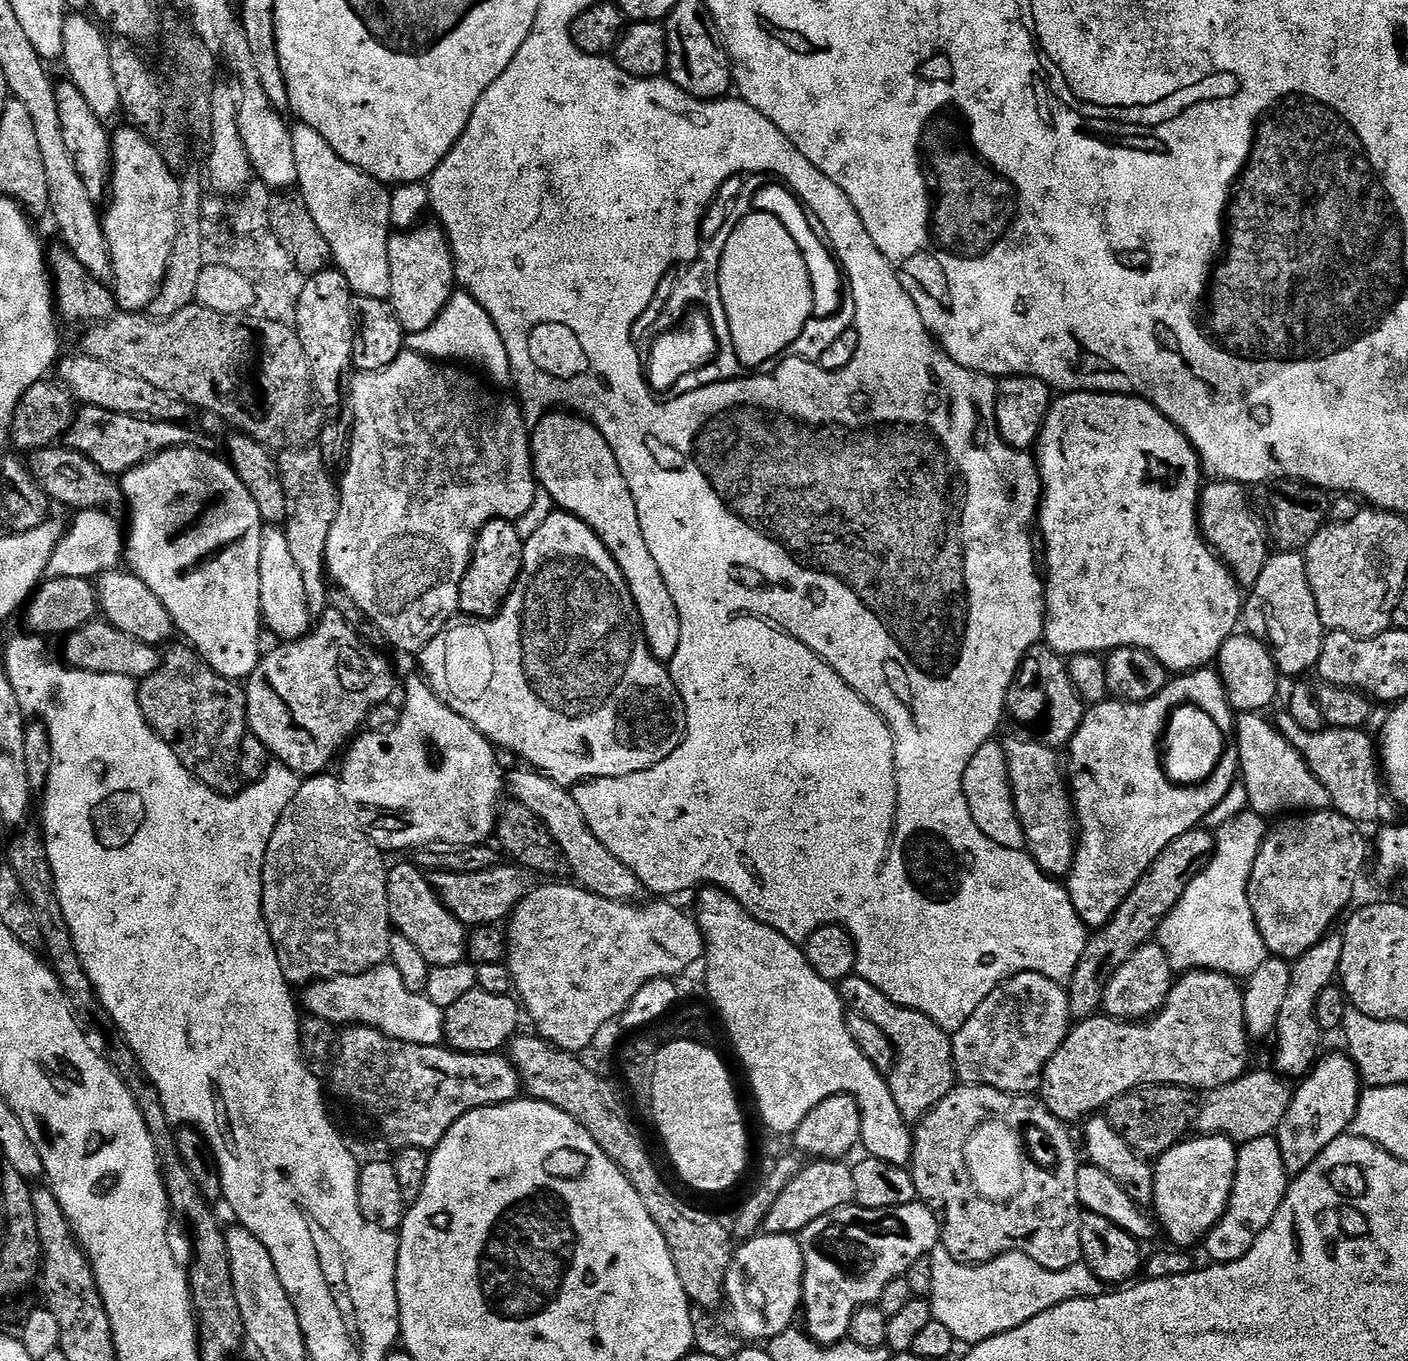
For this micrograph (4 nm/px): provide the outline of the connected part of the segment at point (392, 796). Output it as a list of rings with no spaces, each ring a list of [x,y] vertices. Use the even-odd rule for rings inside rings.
[[[415,675],[405,684],[403,681],[404,704],[393,728],[383,728],[381,732],[368,730],[351,741],[344,769],[338,772],[340,789],[356,809],[368,837],[385,853],[400,852],[403,848],[419,850],[434,844],[485,843],[496,831],[502,811],[500,799],[504,792],[506,796],[506,772],[504,776],[500,769],[497,749],[462,714],[443,704],[423,675]]]

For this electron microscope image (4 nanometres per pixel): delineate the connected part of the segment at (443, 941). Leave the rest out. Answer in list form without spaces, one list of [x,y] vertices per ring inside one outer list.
[[[415,863],[392,864],[388,870],[388,909],[393,929],[410,938],[432,967],[465,963],[468,955],[466,925],[446,907],[432,888],[431,879]]]

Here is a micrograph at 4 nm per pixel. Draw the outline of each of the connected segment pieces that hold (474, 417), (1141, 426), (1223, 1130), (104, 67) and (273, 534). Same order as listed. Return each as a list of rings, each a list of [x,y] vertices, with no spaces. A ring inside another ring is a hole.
[[[405,350],[398,354],[398,358],[394,358],[394,362],[390,362],[390,366],[382,370],[356,372],[350,385],[350,443],[342,469],[344,477],[339,477],[338,480],[338,514],[334,518],[334,526],[330,526],[330,538],[326,538],[326,572],[335,587],[346,590],[346,594],[350,594],[354,602],[358,602],[365,616],[376,625],[381,637],[385,636],[394,647],[412,654],[419,654],[460,612],[460,587],[472,561],[476,535],[491,520],[517,521],[534,504],[538,489],[532,462],[530,426],[524,421],[524,412],[519,403],[515,399],[507,400],[506,397],[491,392],[496,390],[489,387],[479,375],[471,376],[468,372],[471,371]]]
[[[1066,392],[1057,395],[1053,399],[1052,405],[1048,408],[1048,413],[1044,419],[1044,425],[1040,431],[1040,435],[1036,437],[1034,445],[1034,459],[1036,468],[1040,471],[1040,486],[1042,495],[1040,498],[1040,511],[1038,513],[1038,532],[1044,535],[1044,548],[1042,544],[1042,564],[1046,569],[1046,575],[1043,577],[1044,582],[1044,634],[1043,643],[1050,645],[1059,656],[1069,657],[1074,654],[1086,654],[1094,652],[1097,654],[1107,654],[1114,648],[1141,648],[1147,652],[1152,652],[1154,658],[1158,658],[1158,662],[1162,662],[1162,666],[1168,668],[1172,674],[1187,674],[1195,672],[1197,668],[1207,668],[1219,657],[1222,646],[1237,631],[1236,623],[1239,625],[1242,620],[1242,589],[1236,582],[1232,571],[1224,565],[1224,561],[1216,555],[1215,551],[1206,543],[1198,523],[1198,513],[1200,511],[1200,494],[1202,491],[1202,465],[1200,456],[1196,452],[1196,447],[1186,438],[1186,434],[1182,434],[1182,430],[1178,430],[1178,426],[1174,426],[1174,422],[1170,422],[1170,418],[1166,418],[1159,412],[1153,404],[1146,400],[1140,399],[1138,396],[1122,396],[1119,394],[1105,394],[1102,392]]]
[[[1249,1070],[1226,1086],[1218,1086],[1200,1100],[1196,1115],[1195,1131],[1202,1136],[1225,1136],[1233,1144],[1249,1144],[1258,1138],[1273,1135],[1279,1129],[1282,1118],[1292,1101],[1293,1085],[1275,1071]]]
[[[74,14],[66,16],[62,64],[68,71],[67,79],[74,86],[78,86],[82,98],[86,98],[86,103],[90,105],[90,110],[94,110],[94,114],[101,122],[112,122],[116,115],[118,117],[121,115],[122,109],[118,82],[114,82],[114,70],[110,66],[109,37],[104,36],[105,29],[91,15],[88,16],[74,16]]]
[[[265,527],[262,534],[262,562],[258,562],[260,575],[260,615],[263,623],[280,636],[281,641],[300,640],[307,636],[310,625],[313,623],[313,613],[308,610],[306,602],[306,589],[302,586],[302,573],[294,563],[290,554],[290,545],[286,543],[286,534],[283,527]]]

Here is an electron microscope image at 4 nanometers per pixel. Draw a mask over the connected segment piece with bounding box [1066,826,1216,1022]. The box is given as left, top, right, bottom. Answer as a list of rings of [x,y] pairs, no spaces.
[[[1204,826],[1191,828],[1186,834],[1174,838],[1174,842],[1154,858],[1150,870],[1138,878],[1138,886],[1126,894],[1126,902],[1118,906],[1110,922],[1089,935],[1086,950],[1082,950],[1082,958],[1078,958],[1078,966],[1066,984],[1073,1021],[1088,1020],[1103,1009],[1110,978],[1114,978],[1134,950],[1149,943],[1159,933],[1160,923],[1168,917],[1170,910],[1174,910],[1178,898],[1186,894],[1186,886],[1190,886],[1192,879],[1208,865],[1216,850],[1216,838],[1206,829]]]

